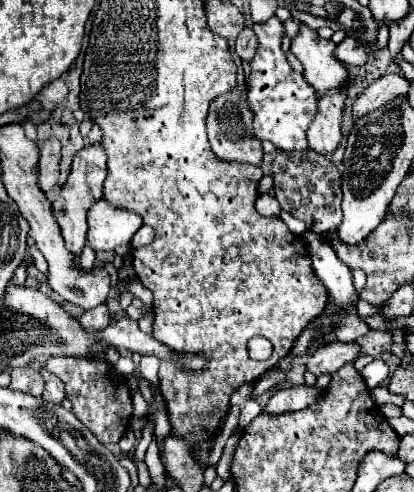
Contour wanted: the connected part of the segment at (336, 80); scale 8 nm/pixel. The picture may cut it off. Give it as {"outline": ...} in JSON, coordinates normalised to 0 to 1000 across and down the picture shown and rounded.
{"outline":[[[737,51],[703,83],[703,104],[737,136],[732,157],[771,197],[795,181],[838,181],[848,173],[843,136],[809,120],[809,96],[804,83],[775,79]]]}

